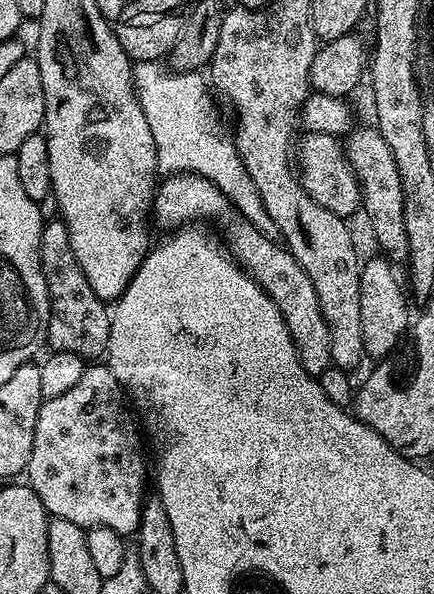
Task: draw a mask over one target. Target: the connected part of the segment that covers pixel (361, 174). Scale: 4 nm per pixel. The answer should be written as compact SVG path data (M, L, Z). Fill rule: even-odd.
M375 126L359 127L348 132L344 152L360 182L362 211L368 214L368 223L376 234L376 243L385 251L381 252L393 264L403 264L408 258L408 243L406 225L403 223L402 177L398 173L398 164L394 161L394 153L390 153L390 145L386 145L386 137L382 137Z

